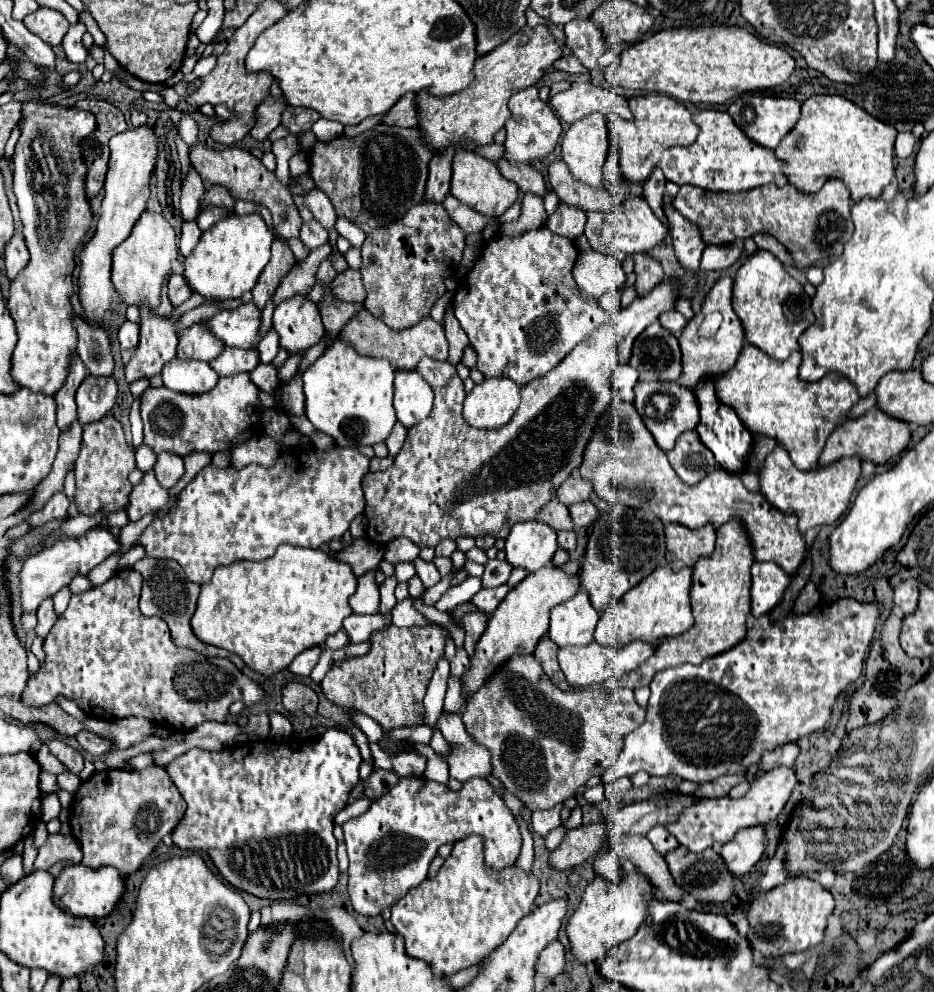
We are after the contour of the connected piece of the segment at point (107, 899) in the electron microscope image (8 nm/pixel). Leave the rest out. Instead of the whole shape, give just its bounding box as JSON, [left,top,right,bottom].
[53,864,123,920]

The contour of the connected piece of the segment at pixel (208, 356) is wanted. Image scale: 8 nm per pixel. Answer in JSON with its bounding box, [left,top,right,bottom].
[177,320,225,362]

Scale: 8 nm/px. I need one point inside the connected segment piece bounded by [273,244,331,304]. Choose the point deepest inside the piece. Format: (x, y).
(300, 277)

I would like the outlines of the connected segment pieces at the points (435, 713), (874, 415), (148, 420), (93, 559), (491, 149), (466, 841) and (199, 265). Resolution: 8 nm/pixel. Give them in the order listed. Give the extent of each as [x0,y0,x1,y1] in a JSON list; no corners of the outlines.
[[423,658,449,726],[819,406,911,466],[141,372,267,458],[19,528,119,614],[477,144,503,160],[391,836,539,976],[185,214,273,300]]

